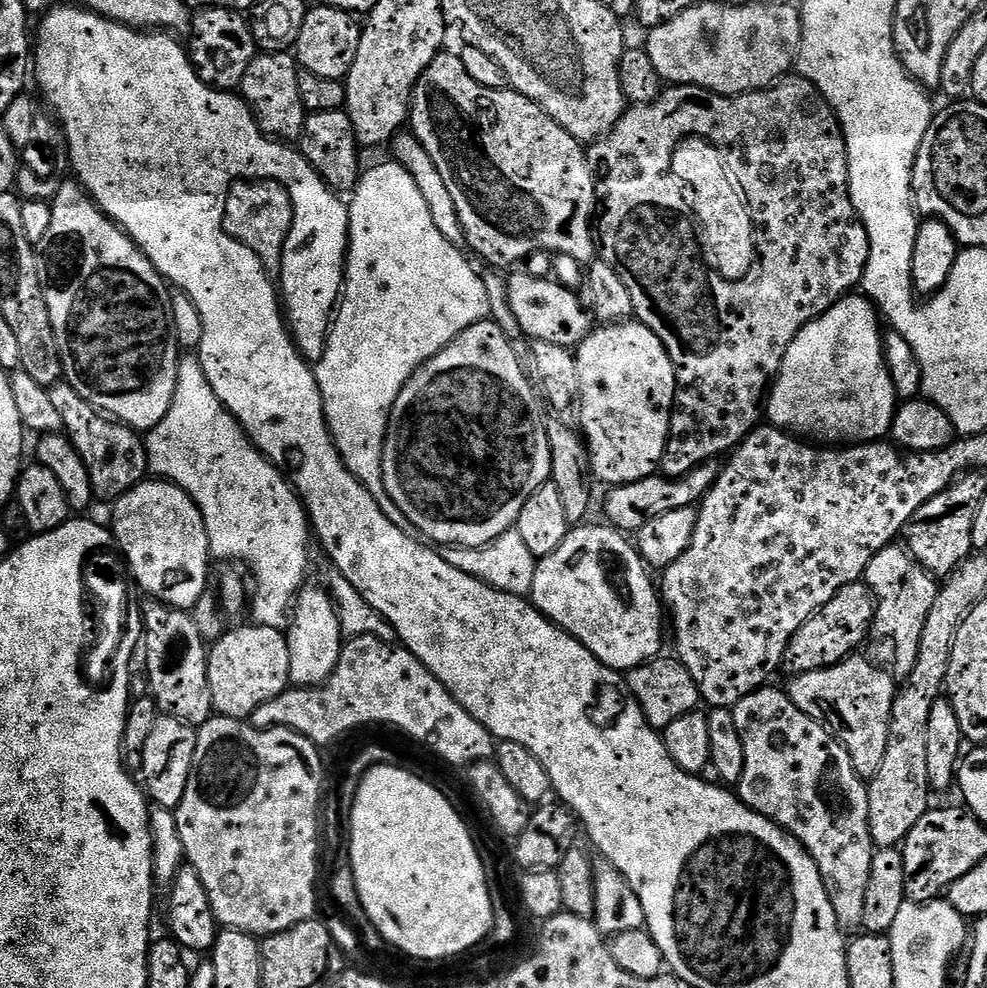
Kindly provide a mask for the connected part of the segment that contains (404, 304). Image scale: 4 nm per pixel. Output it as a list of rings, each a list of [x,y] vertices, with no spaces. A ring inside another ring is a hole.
[[[389,162],[385,168],[367,169],[366,174],[361,175],[358,190],[350,196],[350,262],[344,266],[344,286],[342,289],[342,303],[334,313],[334,326],[328,329],[328,343],[326,351],[322,354],[318,365],[318,379],[320,381],[320,393],[326,401],[326,415],[328,428],[333,432],[336,448],[344,457],[344,465],[370,490],[370,494],[377,498],[385,495],[384,491],[384,434],[386,431],[386,417],[392,413],[392,402],[398,398],[401,387],[413,376],[417,368],[421,368],[424,361],[429,360],[433,354],[441,352],[465,328],[474,326],[482,320],[489,319],[488,299],[486,298],[486,286],[481,273],[472,272],[468,264],[464,264],[465,253],[461,249],[451,247],[438,234],[438,226],[432,224],[430,210],[424,208],[422,194],[416,192],[414,178],[408,176],[405,168],[401,168],[395,162]]]

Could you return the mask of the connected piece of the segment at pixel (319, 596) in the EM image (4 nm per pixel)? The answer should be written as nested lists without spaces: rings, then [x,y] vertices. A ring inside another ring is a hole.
[[[312,582],[305,583],[296,594],[286,629],[290,646],[290,681],[297,688],[318,688],[334,674],[346,637],[340,628],[333,593]]]

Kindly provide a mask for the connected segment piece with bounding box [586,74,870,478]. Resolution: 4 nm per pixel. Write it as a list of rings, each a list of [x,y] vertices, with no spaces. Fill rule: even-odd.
[[[789,74],[767,90],[759,92],[742,92],[739,96],[722,96],[709,88],[700,88],[696,84],[677,84],[668,86],[660,93],[660,97],[652,104],[636,104],[625,111],[624,117],[613,126],[607,136],[595,141],[587,149],[589,164],[598,176],[598,252],[603,260],[614,266],[618,278],[626,282],[626,290],[630,290],[630,302],[635,319],[654,330],[666,346],[666,354],[670,354],[672,364],[676,367],[676,402],[672,406],[672,425],[668,431],[668,445],[660,463],[663,475],[669,478],[684,476],[693,472],[707,460],[716,460],[731,453],[741,440],[745,440],[761,423],[762,413],[770,389],[780,374],[786,350],[790,342],[811,320],[818,317],[830,306],[834,306],[853,291],[852,288],[864,279],[866,262],[870,254],[870,242],[866,234],[866,226],[860,220],[860,215],[854,210],[852,197],[848,195],[848,147],[844,141],[844,129],[840,126],[840,117],[832,110],[828,99],[817,90],[815,85],[805,76]],[[689,136],[700,136],[711,140],[719,150],[726,152],[728,172],[735,180],[741,196],[747,201],[751,210],[752,223],[756,225],[756,258],[751,264],[749,274],[741,280],[721,280],[711,268],[704,263],[700,251],[700,241],[694,231],[694,217],[686,210],[686,192],[672,175],[672,155],[682,140]]]

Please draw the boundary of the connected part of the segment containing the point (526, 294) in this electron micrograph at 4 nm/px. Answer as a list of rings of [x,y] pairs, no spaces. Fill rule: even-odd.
[[[515,272],[511,273],[513,276],[507,277],[510,310],[514,310],[518,324],[522,326],[529,340],[555,342],[557,346],[575,349],[576,345],[588,337],[594,324],[586,311],[583,299],[580,301],[566,285],[559,284],[556,280],[547,280],[544,276],[531,276],[528,272]]]

